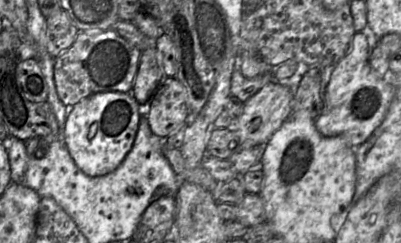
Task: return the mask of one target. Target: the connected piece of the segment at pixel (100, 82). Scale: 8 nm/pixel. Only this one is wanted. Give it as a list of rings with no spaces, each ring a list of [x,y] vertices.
[[[111,29],[79,31],[72,46],[55,58],[54,81],[60,100],[73,107],[98,92],[131,93],[141,54]]]

